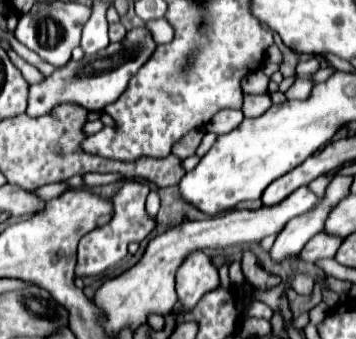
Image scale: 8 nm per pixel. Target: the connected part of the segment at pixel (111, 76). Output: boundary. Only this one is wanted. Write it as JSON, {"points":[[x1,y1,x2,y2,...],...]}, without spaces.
{"points":[[139,26,127,32,127,36,121,42,111,42,105,50,99,50,93,56,83,56,83,60,79,62,67,62,53,76,45,78,43,84,29,86,27,114,41,116,43,112,51,112,55,104,63,102,77,102,87,110,103,110,103,106,113,104,125,92,131,76,139,72,139,68,151,58,155,48,157,44,147,26]]}

